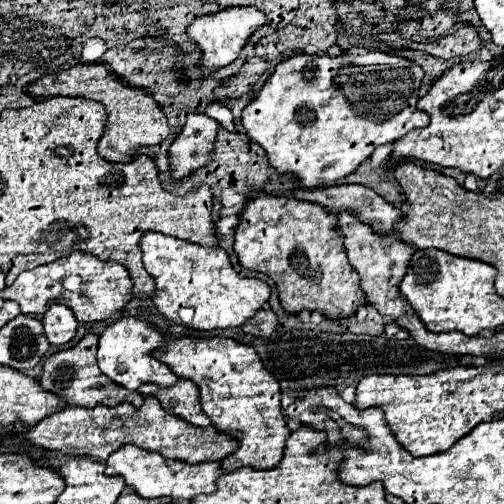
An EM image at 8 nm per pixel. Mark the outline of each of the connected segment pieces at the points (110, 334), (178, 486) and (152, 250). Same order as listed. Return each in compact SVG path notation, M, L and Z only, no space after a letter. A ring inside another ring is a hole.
M123 316L115 324L111 324L101 336L99 336L99 368L119 386L127 390L137 390L141 384L153 382L157 386L173 386L177 384L179 376L169 370L167 364L153 358L153 352L159 350L159 346L165 344L163 334L149 326L143 318L137 316ZM137 322L137 324L135 324Z
M123 446L119 452L113 452L107 460L107 474L123 476L127 486L133 486L141 498L195 498L199 494L211 494L217 488L217 478L221 476L221 462L199 462L187 464L181 460L167 460L159 452L149 452L139 446Z
M149 230L141 236L139 246L143 250L145 270L155 280L153 302L155 302L157 310L163 316L167 316L169 320L177 324L194 330L203 330L203 332L223 330L223 328L237 328L245 320L255 316L255 312L269 300L269 294L271 294L269 286L259 278L241 278L233 270L227 252L219 246L205 248L205 246L185 242L185 240L179 240L179 238L173 238L173 236L165 236L165 234L153 232L153 230Z

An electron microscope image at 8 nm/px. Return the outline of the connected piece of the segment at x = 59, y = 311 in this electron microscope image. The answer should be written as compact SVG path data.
M51 304L51 308L43 316L43 328L45 328L47 340L53 346L61 346L75 336L77 324L69 308L65 308L63 304Z

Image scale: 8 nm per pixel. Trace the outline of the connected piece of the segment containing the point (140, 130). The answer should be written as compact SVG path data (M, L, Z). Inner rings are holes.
M75 64L57 74L47 74L29 84L27 92L35 98L51 98L51 96L73 96L87 98L95 102L103 102L107 110L105 132L99 140L97 152L101 158L109 162L129 162L141 146L161 144L169 136L169 126L163 110L153 100L151 94L145 94L141 88L129 88L123 84L119 76L115 76L105 64Z

